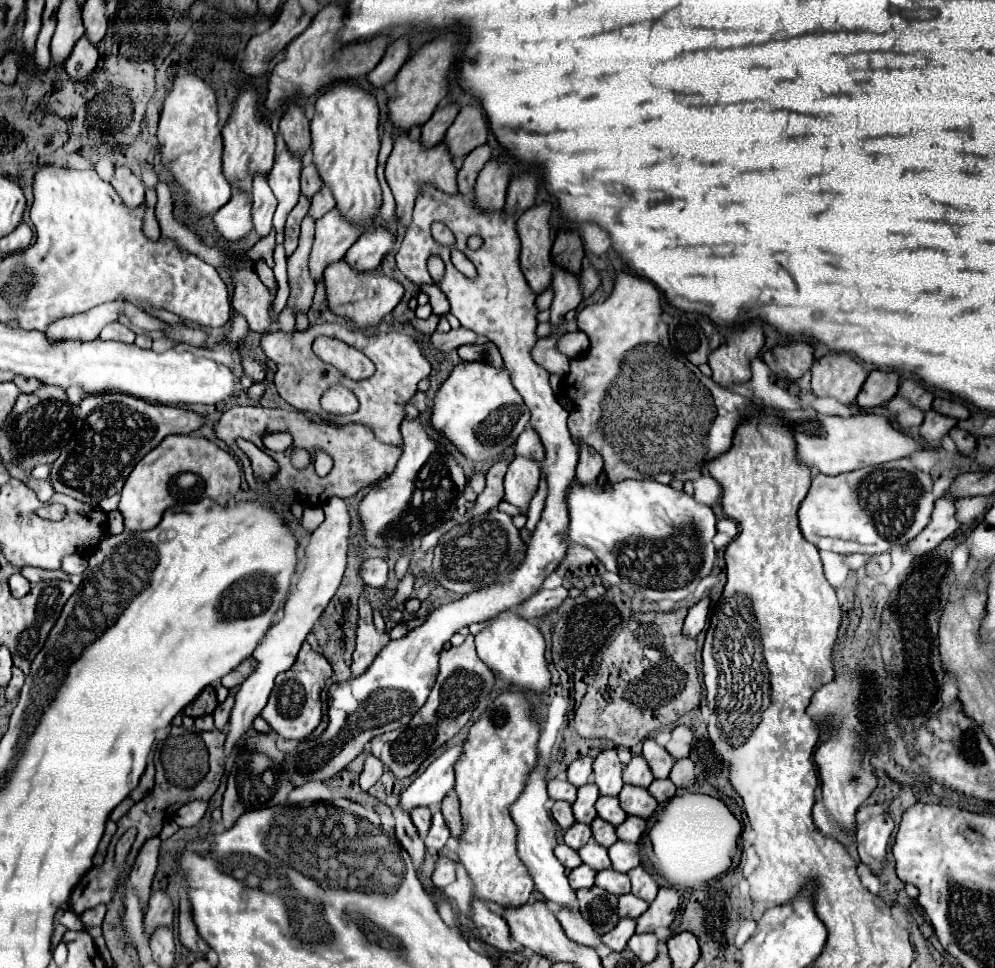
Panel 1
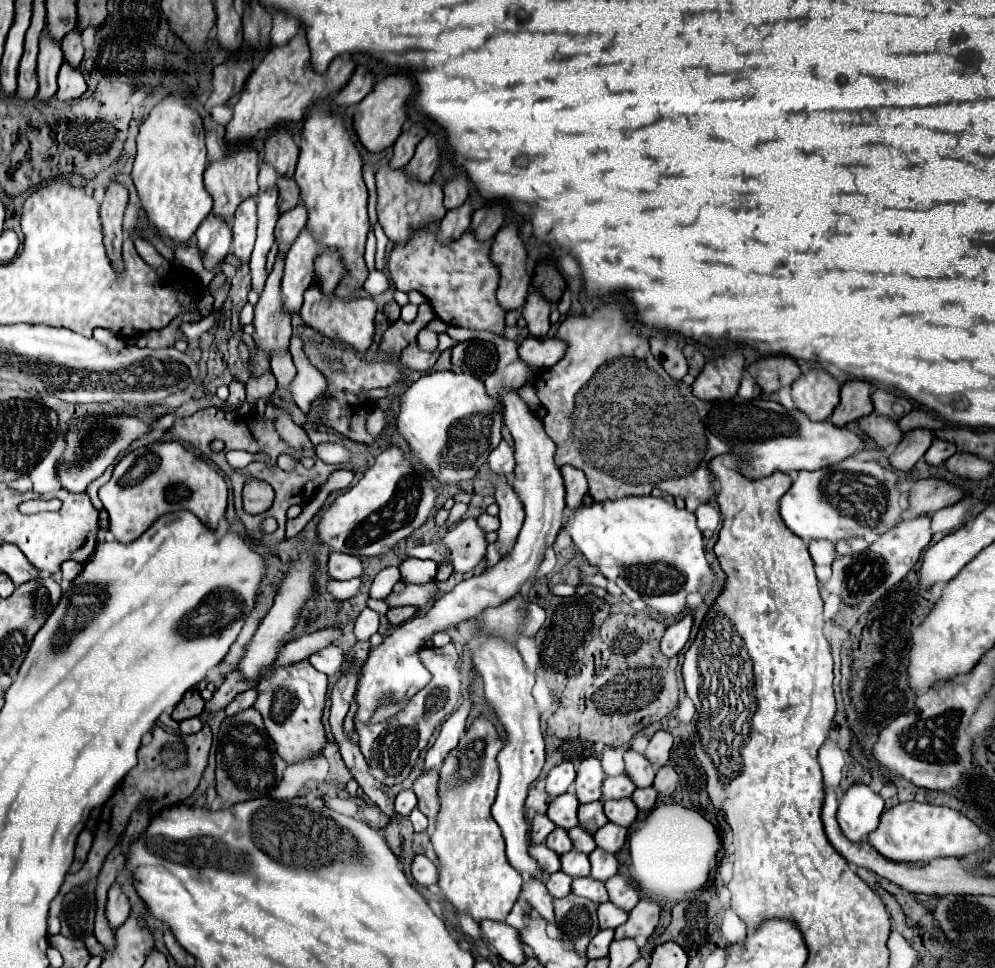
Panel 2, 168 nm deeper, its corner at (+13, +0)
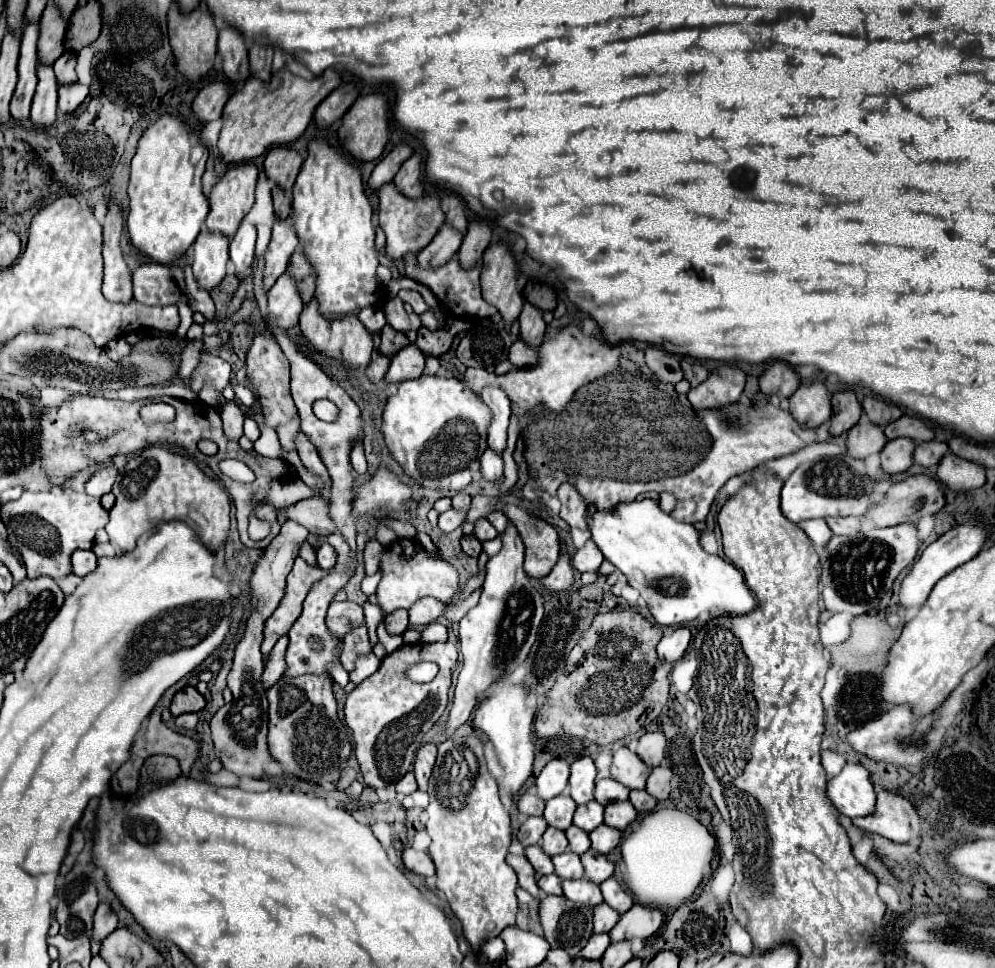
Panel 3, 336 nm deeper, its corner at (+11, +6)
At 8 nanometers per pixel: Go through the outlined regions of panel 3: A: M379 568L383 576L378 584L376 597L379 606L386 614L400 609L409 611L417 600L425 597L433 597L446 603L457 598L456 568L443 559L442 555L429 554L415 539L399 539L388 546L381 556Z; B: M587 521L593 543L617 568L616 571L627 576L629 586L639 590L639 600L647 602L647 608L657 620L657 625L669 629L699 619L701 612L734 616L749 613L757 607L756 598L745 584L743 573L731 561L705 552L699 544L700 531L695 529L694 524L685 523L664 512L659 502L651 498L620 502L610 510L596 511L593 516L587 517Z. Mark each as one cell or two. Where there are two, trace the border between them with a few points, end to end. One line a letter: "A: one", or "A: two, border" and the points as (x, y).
A: one
B: one

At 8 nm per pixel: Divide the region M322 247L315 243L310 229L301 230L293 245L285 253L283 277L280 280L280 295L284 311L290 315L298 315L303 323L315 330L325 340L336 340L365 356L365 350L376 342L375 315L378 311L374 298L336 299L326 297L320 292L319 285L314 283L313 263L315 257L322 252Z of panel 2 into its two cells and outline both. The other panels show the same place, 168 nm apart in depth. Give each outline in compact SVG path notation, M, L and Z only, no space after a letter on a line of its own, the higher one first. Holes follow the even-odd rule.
M310 229L301 230L293 245L285 253L283 277L280 280L280 295L284 311L295 315L301 311L304 292L314 283L313 263L322 252L315 243Z
M313 283L304 292L304 301L298 315L303 323L315 330L321 338L325 340L336 340L354 349L358 354L365 356L365 350L371 346L371 342L376 342L375 335L375 315L377 304L374 298L348 298L336 299L326 297L320 292L319 285Z

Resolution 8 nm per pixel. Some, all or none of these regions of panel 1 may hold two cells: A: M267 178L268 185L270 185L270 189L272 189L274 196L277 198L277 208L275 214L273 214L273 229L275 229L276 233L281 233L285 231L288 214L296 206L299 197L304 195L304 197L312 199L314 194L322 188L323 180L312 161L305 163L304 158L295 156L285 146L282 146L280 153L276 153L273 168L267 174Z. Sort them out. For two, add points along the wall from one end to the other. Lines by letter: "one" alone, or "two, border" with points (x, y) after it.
A: two, border (304, 162), (299, 176), (301, 194)

